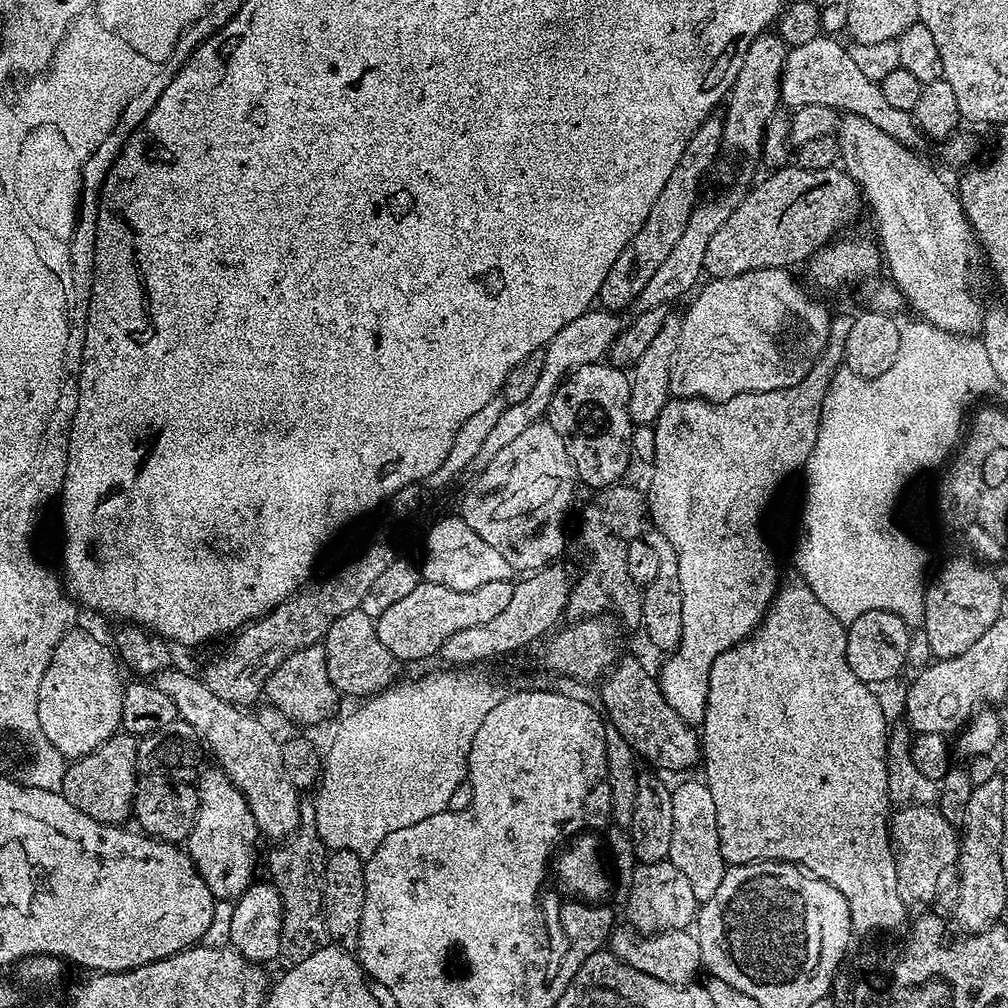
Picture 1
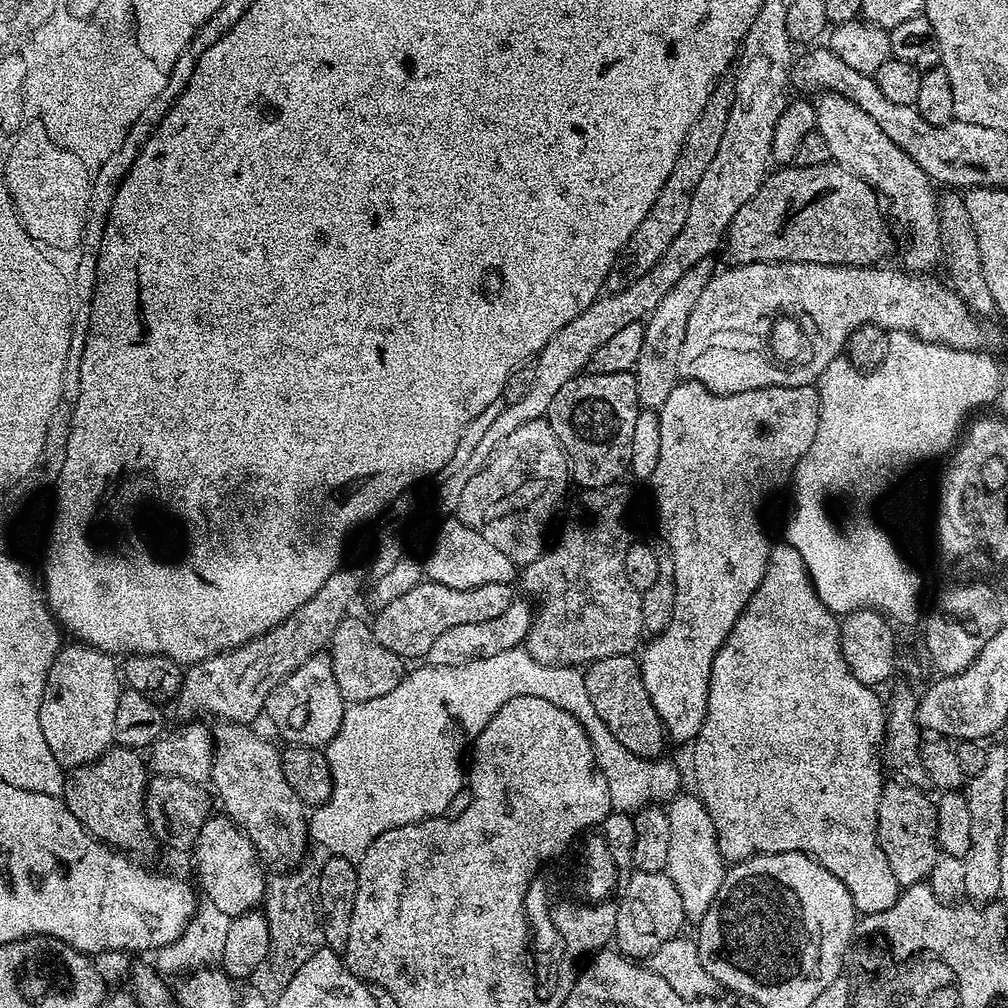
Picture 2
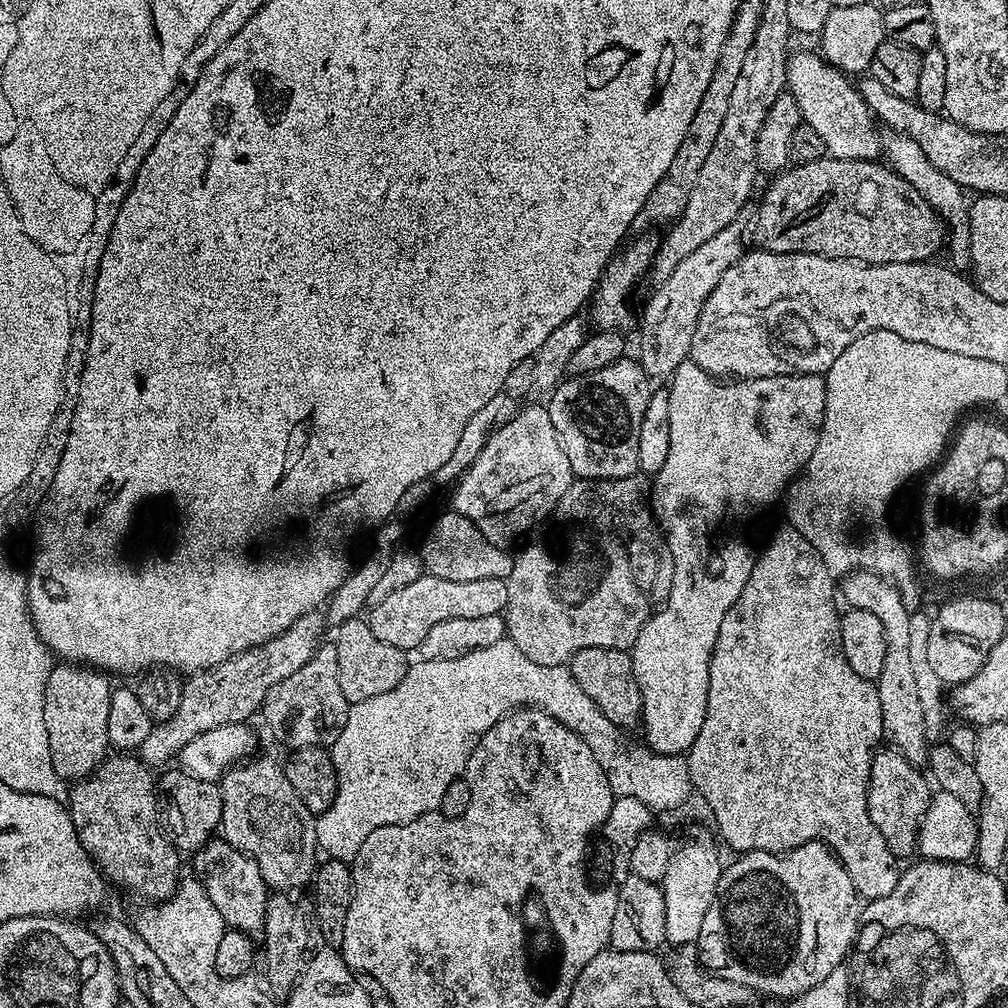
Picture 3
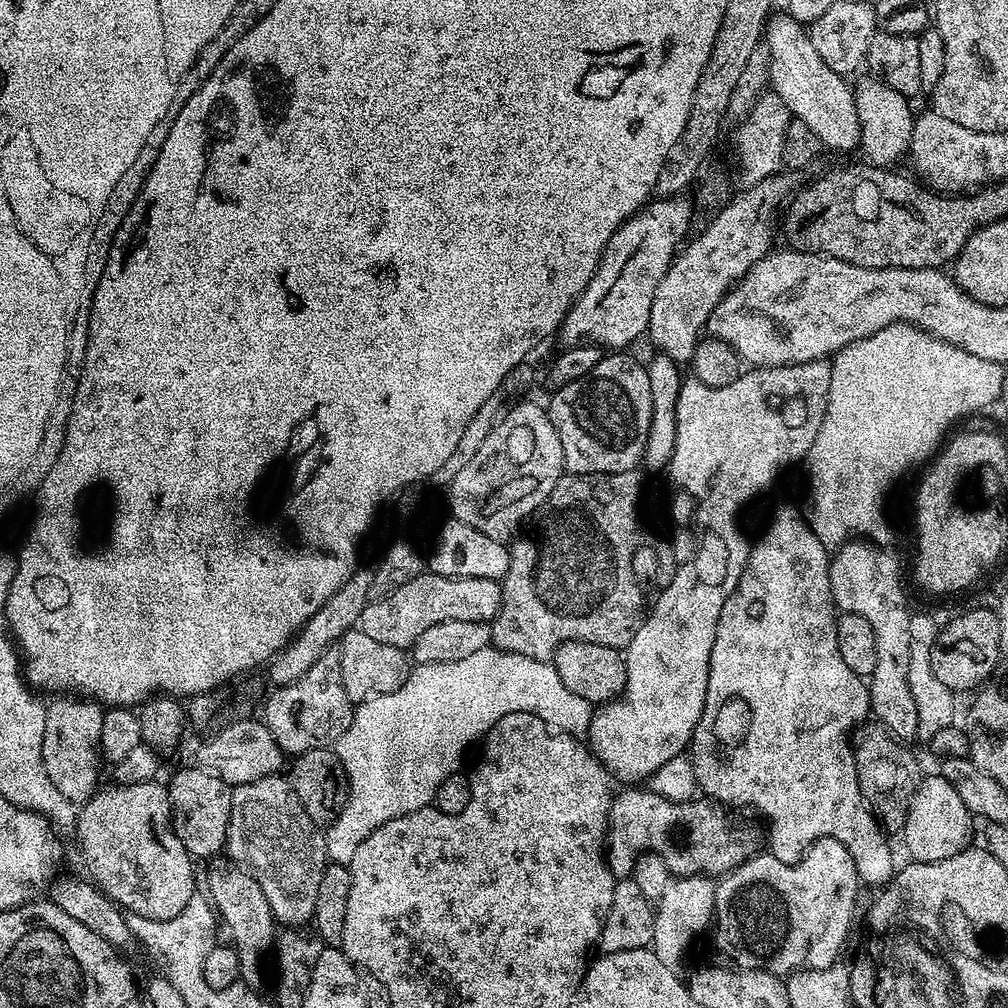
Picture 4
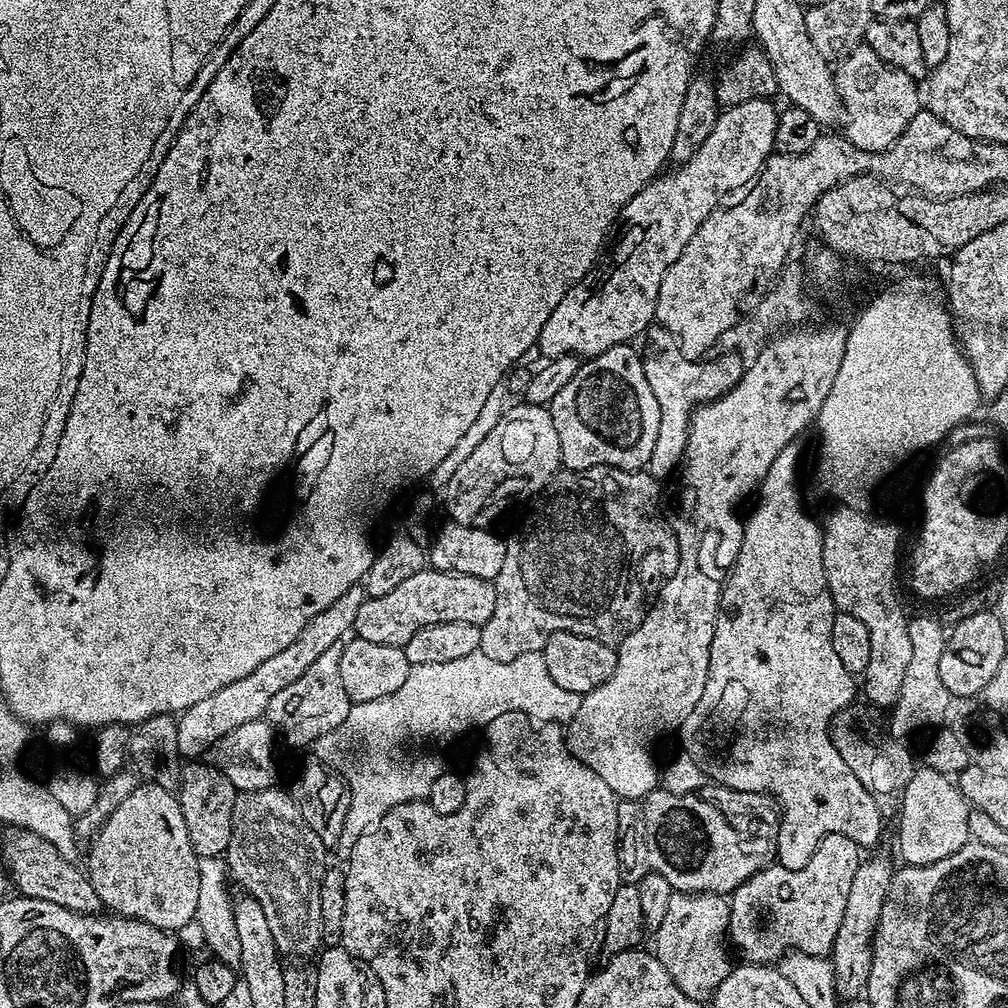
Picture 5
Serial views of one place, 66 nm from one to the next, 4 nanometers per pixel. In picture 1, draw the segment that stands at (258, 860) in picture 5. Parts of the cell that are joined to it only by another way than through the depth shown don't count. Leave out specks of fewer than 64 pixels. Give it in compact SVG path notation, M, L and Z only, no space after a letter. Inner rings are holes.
M187 671L182 676L160 676L160 690L172 698L176 704L176 715L187 722L198 733L199 739L208 743L212 756L217 760L219 771L225 772L228 780L244 795L250 814L254 814L257 833L261 837L269 836L272 842L279 842L289 836L300 823L300 801L298 789L286 778L286 770L282 770L281 741L260 720L255 720L248 710L223 701L212 693L203 681L196 680Z

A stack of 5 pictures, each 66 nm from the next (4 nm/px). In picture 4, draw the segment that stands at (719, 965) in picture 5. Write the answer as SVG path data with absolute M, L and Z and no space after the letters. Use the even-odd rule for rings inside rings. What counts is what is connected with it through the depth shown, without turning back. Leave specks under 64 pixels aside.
M678 876L672 878L665 893L655 905L656 925L651 949L668 968L675 969L684 951L692 944L699 932L709 931L716 910L716 884L710 876Z

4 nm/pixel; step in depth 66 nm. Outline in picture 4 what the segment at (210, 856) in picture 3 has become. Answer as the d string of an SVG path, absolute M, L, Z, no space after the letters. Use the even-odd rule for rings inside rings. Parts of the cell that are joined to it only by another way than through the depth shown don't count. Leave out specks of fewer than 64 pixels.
M216 858L207 865L208 892L217 917L228 923L228 932L232 935L231 943L238 954L240 980L249 987L260 990L264 984L264 967L269 967L270 957L278 935L278 925L272 916L270 902L266 902L266 894L262 894L262 886L239 864L227 858Z

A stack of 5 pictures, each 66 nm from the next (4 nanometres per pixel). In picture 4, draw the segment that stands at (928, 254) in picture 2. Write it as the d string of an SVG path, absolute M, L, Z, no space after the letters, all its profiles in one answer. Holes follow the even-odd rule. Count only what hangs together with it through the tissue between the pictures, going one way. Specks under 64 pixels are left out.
M787 14L773 15L766 24L766 51L769 62L770 88L786 102L795 119L806 122L818 134L825 149L848 152L860 143L860 123L853 89L848 80L826 66L814 48L809 29Z

